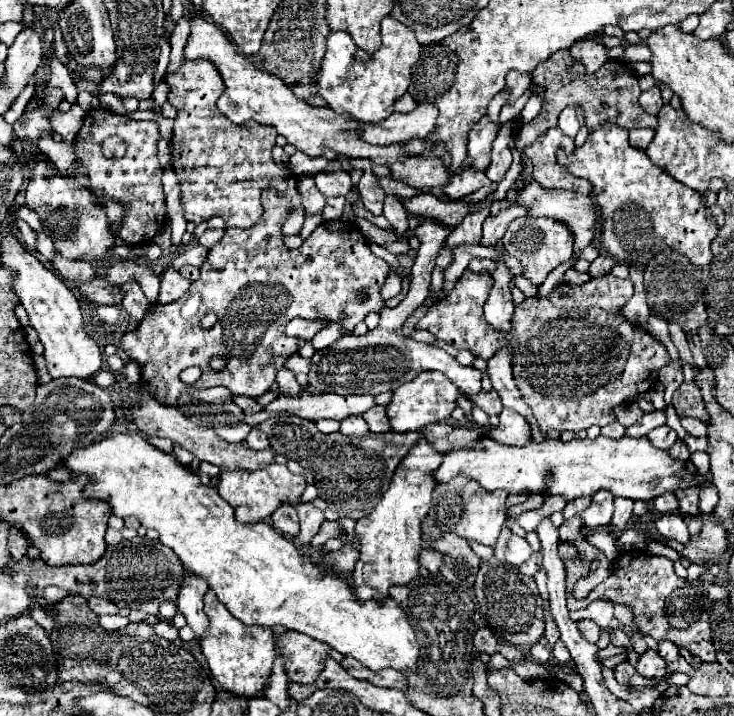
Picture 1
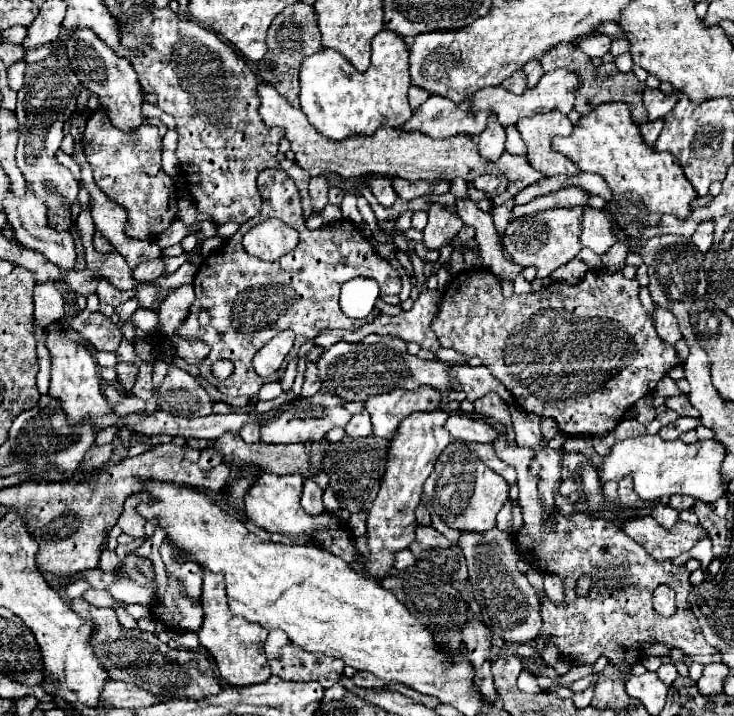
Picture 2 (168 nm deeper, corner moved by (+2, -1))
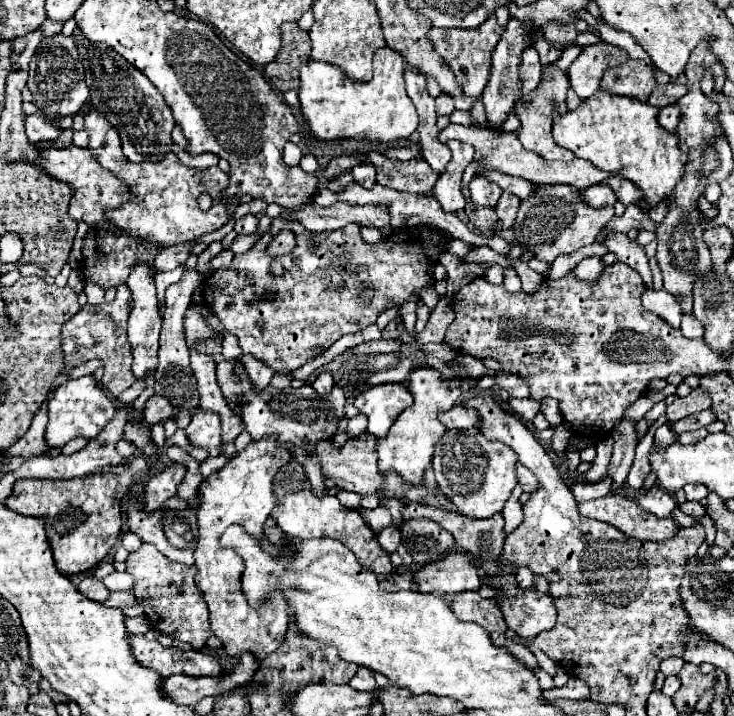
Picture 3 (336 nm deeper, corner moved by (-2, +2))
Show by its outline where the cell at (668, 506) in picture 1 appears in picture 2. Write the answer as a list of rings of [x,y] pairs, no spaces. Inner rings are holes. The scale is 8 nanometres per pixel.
[[[672,495],[668,505],[674,507],[676,511],[684,511],[684,509],[690,509],[694,501],[696,501],[696,499],[694,499],[694,497],[688,497],[688,495]]]

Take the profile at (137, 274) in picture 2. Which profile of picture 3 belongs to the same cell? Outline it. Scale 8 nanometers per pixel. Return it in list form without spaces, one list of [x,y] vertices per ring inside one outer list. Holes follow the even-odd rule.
[[[188,240],[188,242],[176,244],[176,246],[168,246],[168,248],[164,248],[164,250],[156,256],[154,266],[156,266],[158,270],[166,272],[166,270],[174,270],[174,268],[178,268],[180,264],[186,264],[188,256],[192,254],[192,246],[194,246],[194,244],[196,244],[194,240],[192,240],[192,242]]]

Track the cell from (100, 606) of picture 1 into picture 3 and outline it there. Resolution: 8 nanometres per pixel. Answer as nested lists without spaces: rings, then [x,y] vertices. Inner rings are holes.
[[[86,576],[80,584],[78,584],[78,590],[86,596],[86,598],[90,598],[90,600],[96,600],[96,602],[104,602],[106,598],[108,598],[108,588],[100,582],[100,580],[96,580],[94,576]]]

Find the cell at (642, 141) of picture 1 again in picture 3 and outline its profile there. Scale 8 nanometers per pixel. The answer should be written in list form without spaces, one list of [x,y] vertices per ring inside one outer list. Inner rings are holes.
[[[670,104],[666,108],[660,110],[660,116],[658,116],[658,122],[662,128],[666,128],[668,132],[674,132],[676,126],[678,126],[678,120],[680,120],[680,112],[678,112],[678,104]]]

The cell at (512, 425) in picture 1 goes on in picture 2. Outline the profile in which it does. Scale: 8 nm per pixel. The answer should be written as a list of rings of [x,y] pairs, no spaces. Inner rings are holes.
[[[454,413],[448,417],[446,421],[446,429],[450,431],[450,435],[454,439],[460,439],[460,441],[476,441],[476,443],[492,443],[496,437],[498,437],[498,431],[484,423],[482,419],[474,419],[470,415],[464,415],[464,413]]]

